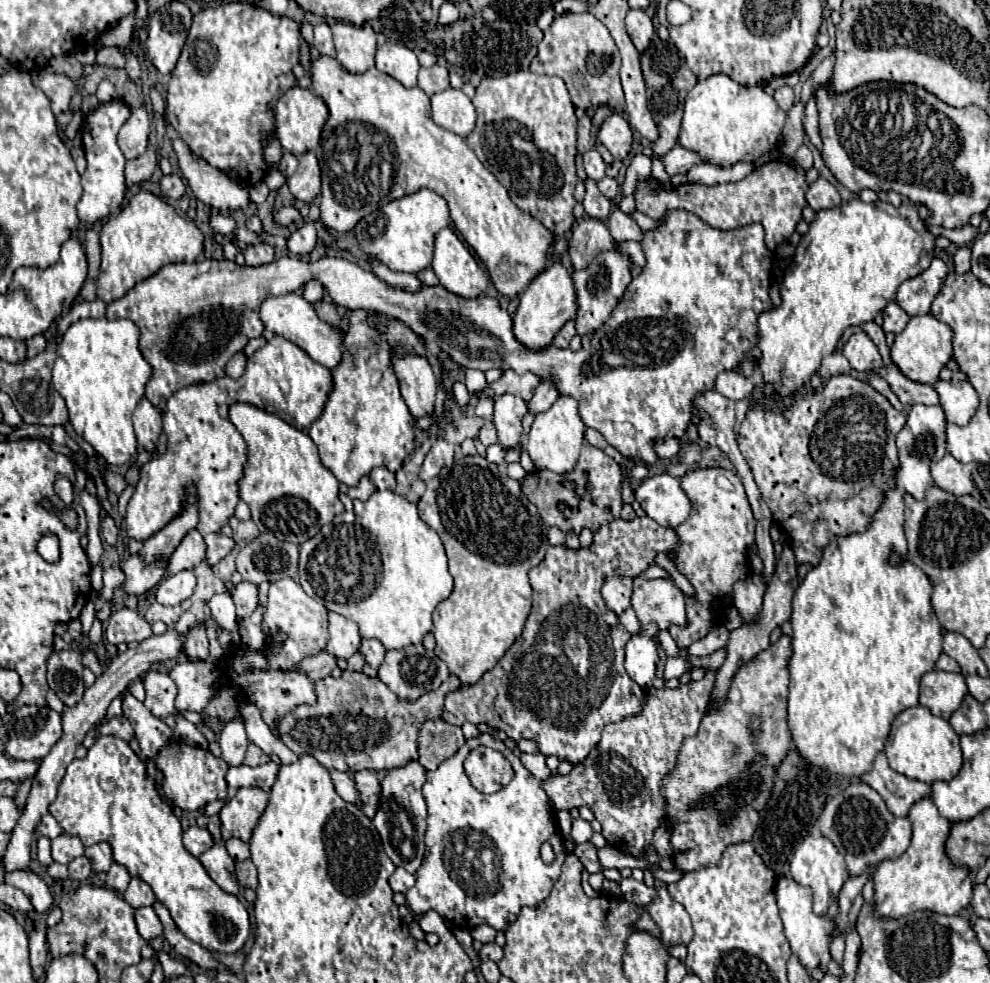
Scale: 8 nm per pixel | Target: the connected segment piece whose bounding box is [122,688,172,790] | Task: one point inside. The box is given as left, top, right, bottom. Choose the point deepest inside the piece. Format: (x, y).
(152, 733)

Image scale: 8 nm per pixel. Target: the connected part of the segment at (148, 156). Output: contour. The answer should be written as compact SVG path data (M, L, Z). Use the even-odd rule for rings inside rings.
M148 148L140 158L128 160L126 162L126 186L150 180L156 164L158 164L158 156L152 148Z

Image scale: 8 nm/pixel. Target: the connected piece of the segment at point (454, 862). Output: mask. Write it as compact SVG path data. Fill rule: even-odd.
M490 732L466 740L466 744L452 758L444 760L436 770L426 772L426 784L422 788L422 794L428 804L426 856L416 872L416 886L406 892L408 904L416 916L428 910L436 910L456 928L472 930L476 926L488 924L496 930L504 930L504 926L512 922L512 918L516 918L522 906L536 906L536 902L548 898L556 878L560 876L560 866L566 858L562 848L562 836L560 830L556 830L556 818L552 808L548 806L548 796L540 786L540 780L536 780L530 770L524 768L520 758L502 740L494 738ZM476 746L492 746L512 762L516 778L512 778L508 786L494 794L478 792L464 772L462 762ZM542 842L548 842L554 848L556 858L552 864L546 864L540 858Z

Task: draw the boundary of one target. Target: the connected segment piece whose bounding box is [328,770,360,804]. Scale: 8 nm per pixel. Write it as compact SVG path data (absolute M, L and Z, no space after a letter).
M328 770L330 772L330 778L332 778L332 784L338 792L338 796L346 802L352 802L352 804L360 804L360 800L356 798L356 788L354 788L354 782L352 778L348 778L346 772L340 772L340 770Z

